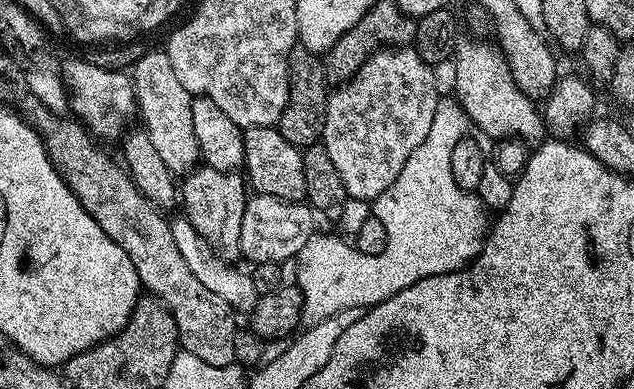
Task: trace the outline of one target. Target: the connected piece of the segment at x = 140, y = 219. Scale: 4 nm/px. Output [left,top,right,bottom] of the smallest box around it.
[18,92,238,367]

